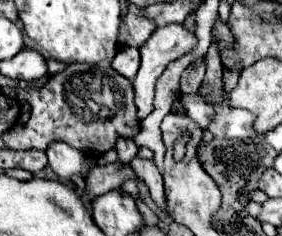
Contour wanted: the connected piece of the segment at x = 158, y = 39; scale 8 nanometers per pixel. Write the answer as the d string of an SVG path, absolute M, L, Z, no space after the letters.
M168 24L164 28L156 28L152 32L152 36L140 46L140 56L142 56L142 64L140 70L134 78L134 104L138 108L136 118L144 120L150 112L152 112L152 100L154 100L154 84L158 80L158 76L164 72L164 68L168 66L168 62L188 54L192 48L196 46L196 36L192 32L188 32L182 24Z

